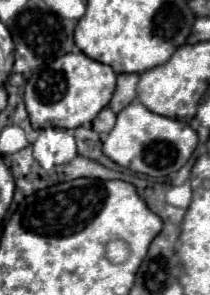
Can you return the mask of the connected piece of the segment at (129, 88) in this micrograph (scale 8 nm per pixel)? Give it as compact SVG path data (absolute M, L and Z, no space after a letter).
M118 74L116 90L108 104L112 112L118 114L122 108L126 108L136 98L136 84L138 84L138 74Z

